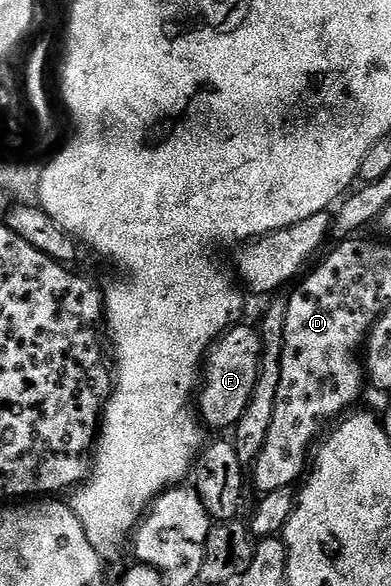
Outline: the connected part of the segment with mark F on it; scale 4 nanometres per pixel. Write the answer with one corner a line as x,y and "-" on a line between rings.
232,325
225,334
215,340
205,359
201,372
201,386
197,391
197,415
208,428
216,427
219,433
234,428
253,397
253,385
257,385
259,366
263,356
263,342
254,326

